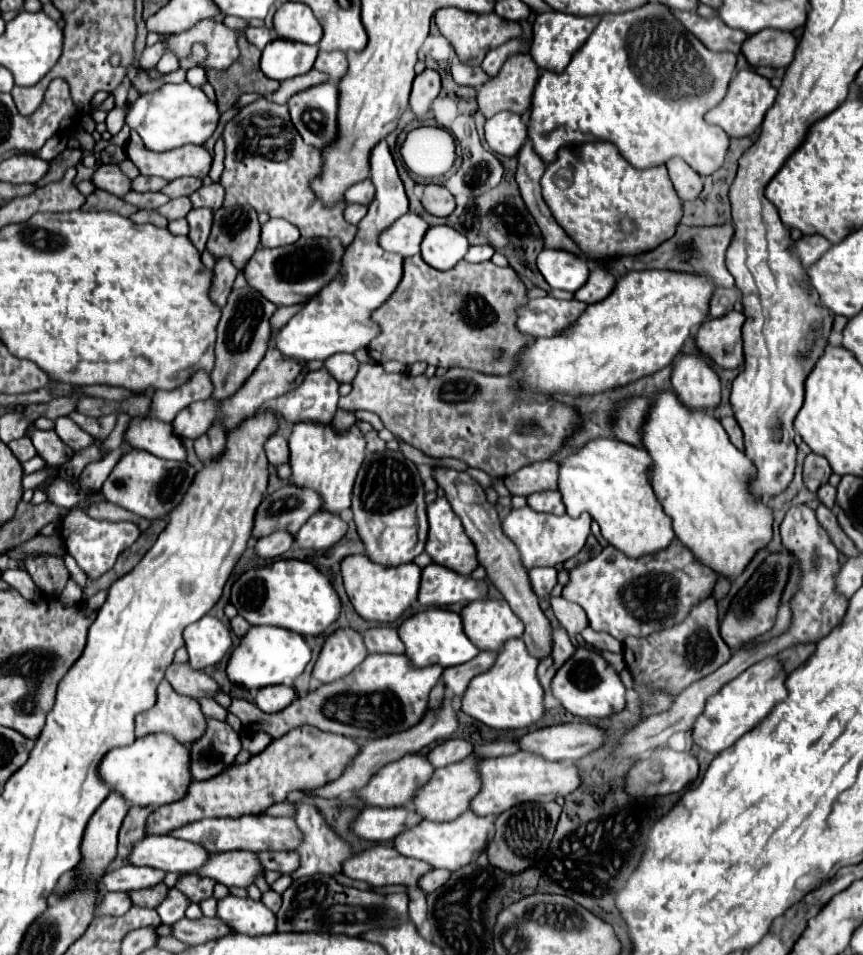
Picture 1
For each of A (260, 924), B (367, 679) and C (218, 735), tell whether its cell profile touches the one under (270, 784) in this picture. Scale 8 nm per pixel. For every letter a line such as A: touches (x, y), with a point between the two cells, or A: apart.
A: apart
B: touches (320, 730)
C: touches (214, 775)

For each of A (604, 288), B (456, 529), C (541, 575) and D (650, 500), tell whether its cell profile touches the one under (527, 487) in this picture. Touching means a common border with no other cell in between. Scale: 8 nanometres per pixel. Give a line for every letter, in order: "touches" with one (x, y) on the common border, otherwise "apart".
A: apart
B: apart
C: apart
D: touches (558, 476)

